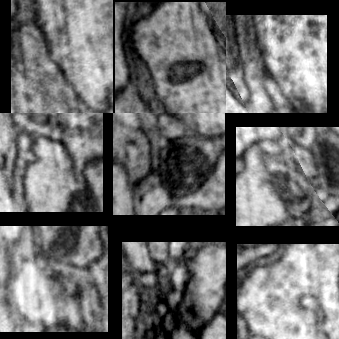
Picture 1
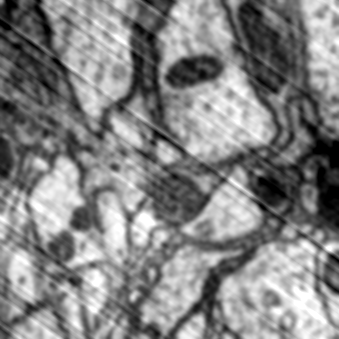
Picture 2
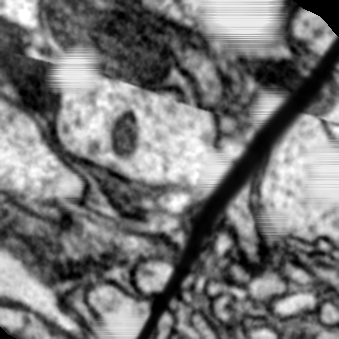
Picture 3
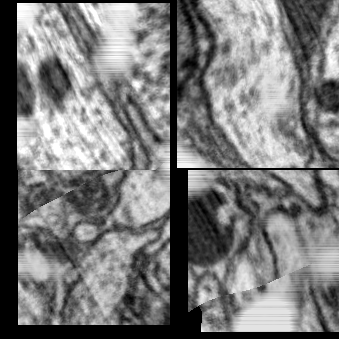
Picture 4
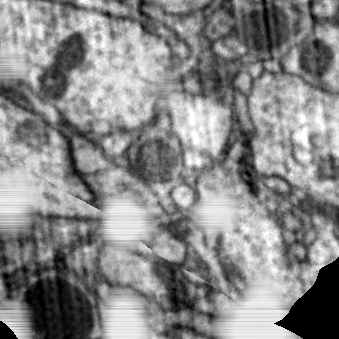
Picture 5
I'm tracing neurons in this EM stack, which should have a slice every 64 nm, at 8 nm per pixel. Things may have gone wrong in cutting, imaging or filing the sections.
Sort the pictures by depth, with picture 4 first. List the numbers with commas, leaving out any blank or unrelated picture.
4, 5, 2, 1, 3

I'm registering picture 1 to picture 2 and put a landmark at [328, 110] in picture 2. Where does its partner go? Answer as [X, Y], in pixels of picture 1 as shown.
[282, 67]

